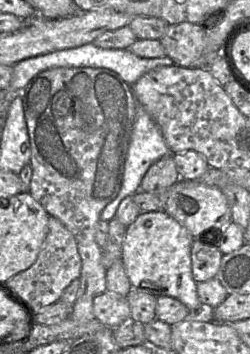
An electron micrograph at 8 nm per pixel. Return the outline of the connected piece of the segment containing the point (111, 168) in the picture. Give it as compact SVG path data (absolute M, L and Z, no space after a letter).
M55 67L44 70L33 77L23 89L23 108L29 135L29 143L31 149L30 163L32 166L32 179L30 183L30 194L37 200L50 216L59 219L66 228L73 234L77 242L79 255L82 261L80 274L80 289L75 303L72 306L71 318L80 322L87 323L95 319L93 313L94 298L107 291L106 289L106 271L101 260L101 249L96 242L95 233L96 226L103 209L112 202L121 190L127 158L128 148L130 144L131 134L138 108L137 100L131 89L131 86L125 82L117 73L106 68L90 68L90 67Z

